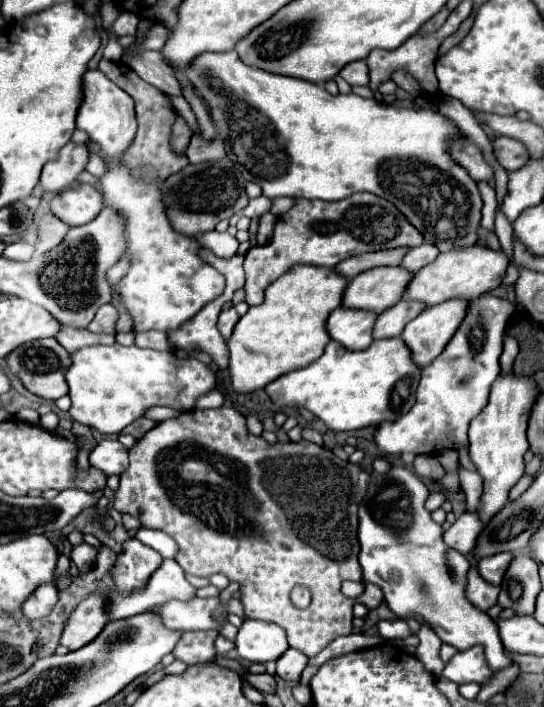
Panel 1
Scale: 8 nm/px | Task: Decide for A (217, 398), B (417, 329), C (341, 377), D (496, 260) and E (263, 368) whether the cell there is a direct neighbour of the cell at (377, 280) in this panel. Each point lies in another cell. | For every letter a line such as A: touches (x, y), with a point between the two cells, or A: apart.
A: apart
B: apart
C: apart
D: touches (407, 285)
E: touches (344, 291)

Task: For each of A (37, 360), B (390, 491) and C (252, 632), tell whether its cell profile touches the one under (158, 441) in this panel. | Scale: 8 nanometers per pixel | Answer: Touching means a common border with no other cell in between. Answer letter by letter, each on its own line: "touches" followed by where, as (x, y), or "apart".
A: apart
B: touches (359, 544)
C: touches (273, 623)

